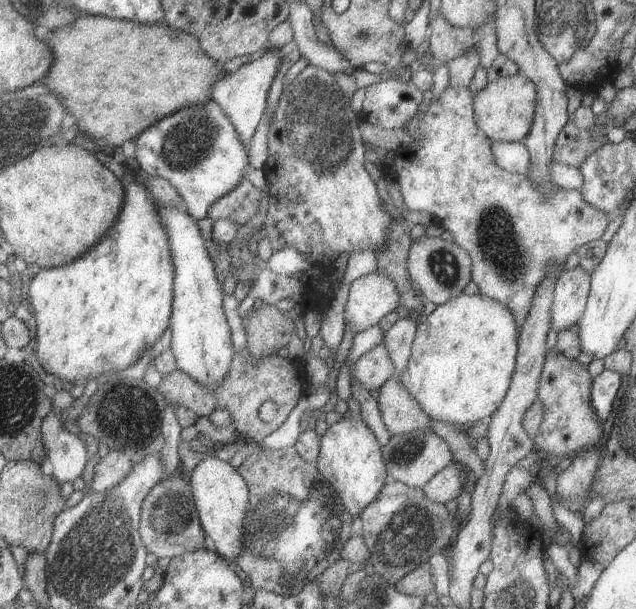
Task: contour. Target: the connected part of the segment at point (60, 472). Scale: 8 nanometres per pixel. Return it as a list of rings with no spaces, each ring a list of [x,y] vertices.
[[[52,411],[40,425],[42,442],[52,466],[51,476],[59,485],[78,478],[88,461],[82,436],[70,427],[63,428],[60,417]]]

